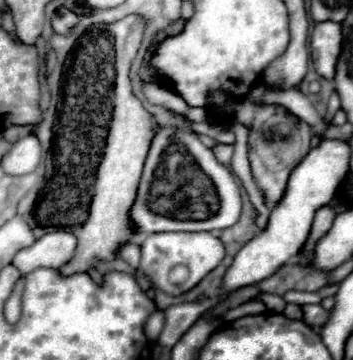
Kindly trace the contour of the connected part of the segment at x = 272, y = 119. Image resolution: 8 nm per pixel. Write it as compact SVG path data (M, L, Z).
M241 100L233 102L233 114L241 124L249 128L249 160L251 160L253 178L263 196L267 198L267 202L275 206L279 204L279 198L283 198L287 190L289 174L309 152L313 134L305 122L301 122L299 118L295 118L283 106L277 104L255 106L249 100Z

